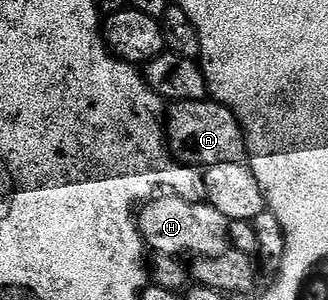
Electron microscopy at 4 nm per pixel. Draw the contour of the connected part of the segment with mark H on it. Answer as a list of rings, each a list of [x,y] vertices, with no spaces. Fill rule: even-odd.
[[[174,192],[166,196],[155,196],[138,211],[137,221],[144,243],[156,254],[177,259],[182,259],[183,254],[191,254],[192,259],[220,258],[226,250],[231,249],[229,228],[232,223],[207,200],[186,202]]]

